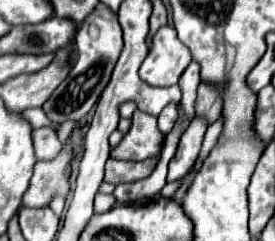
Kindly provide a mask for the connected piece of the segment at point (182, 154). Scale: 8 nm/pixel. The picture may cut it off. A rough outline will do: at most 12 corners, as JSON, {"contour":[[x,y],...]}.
{"contour":[[196,117],[168,163],[166,181],[180,181],[192,169],[206,121]]}

